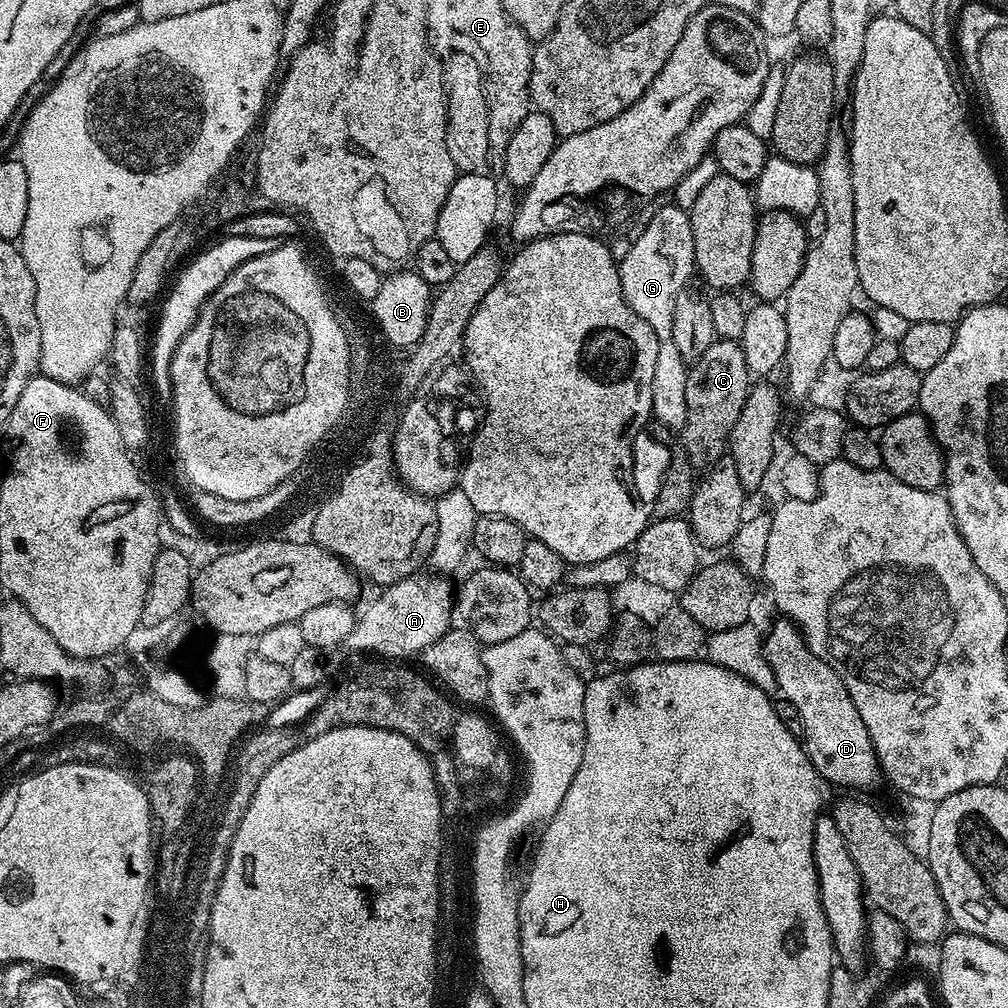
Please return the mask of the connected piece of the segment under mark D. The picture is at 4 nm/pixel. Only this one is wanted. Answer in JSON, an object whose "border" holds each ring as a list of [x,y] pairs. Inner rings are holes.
{"border":[[[787,618],[776,619],[778,620],[773,622],[772,629],[763,637],[764,653],[774,670],[779,695],[794,702],[798,718],[802,718],[804,752],[810,758],[816,773],[820,775],[821,781],[828,783],[829,780],[832,784],[842,784],[846,788],[872,788],[876,783],[881,783],[880,763],[866,730],[866,722],[862,722],[862,714],[858,714],[858,706],[854,706],[842,678],[838,678],[828,661],[806,643],[793,621]]]}

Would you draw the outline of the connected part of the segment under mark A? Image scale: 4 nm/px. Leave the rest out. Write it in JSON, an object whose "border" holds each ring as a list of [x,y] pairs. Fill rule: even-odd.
{"border":[[[431,574],[425,580],[409,578],[385,587],[384,592],[368,609],[359,613],[356,624],[350,630],[346,644],[356,652],[387,654],[392,648],[403,648],[407,654],[427,653],[442,634],[454,624],[454,584],[440,574]]]}

